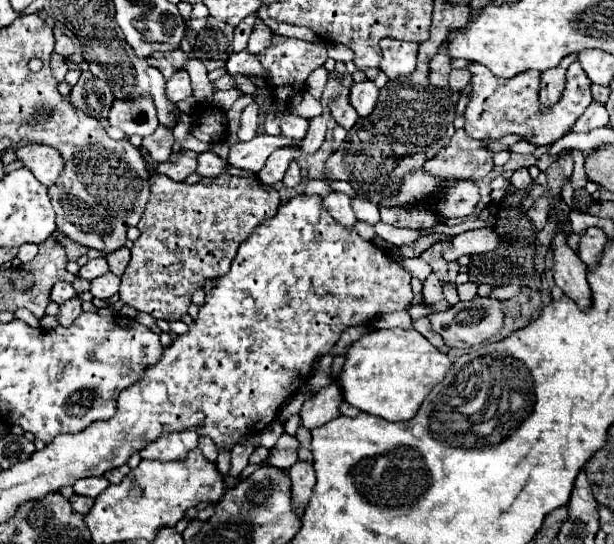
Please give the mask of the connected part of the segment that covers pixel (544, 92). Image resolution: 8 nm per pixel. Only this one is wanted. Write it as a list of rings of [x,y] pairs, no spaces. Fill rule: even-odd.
[[[567,55],[561,59],[561,63],[555,69],[547,69],[541,73],[541,91],[539,91],[539,101],[543,107],[553,105],[559,101],[563,89],[565,89],[565,71],[567,67],[577,61],[577,55]]]

